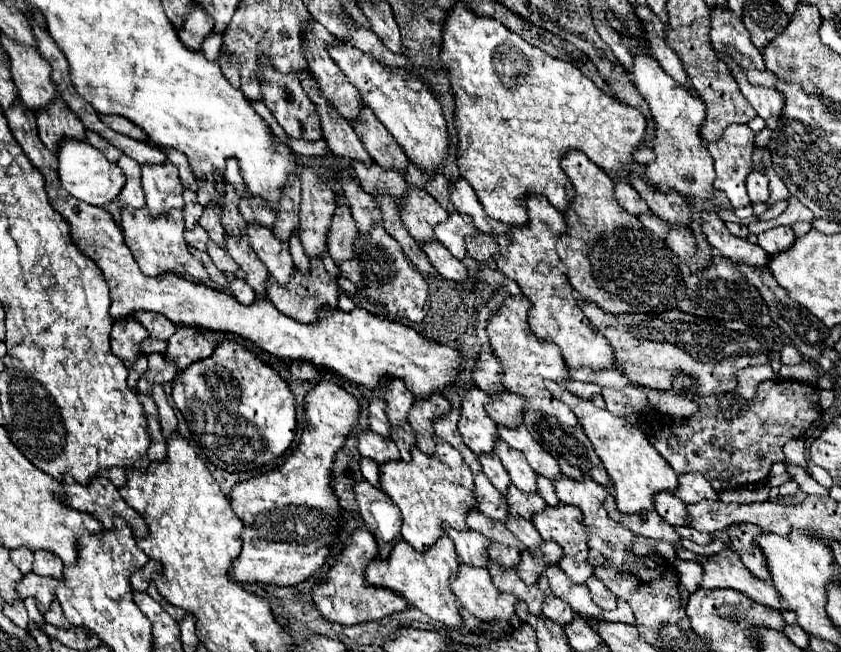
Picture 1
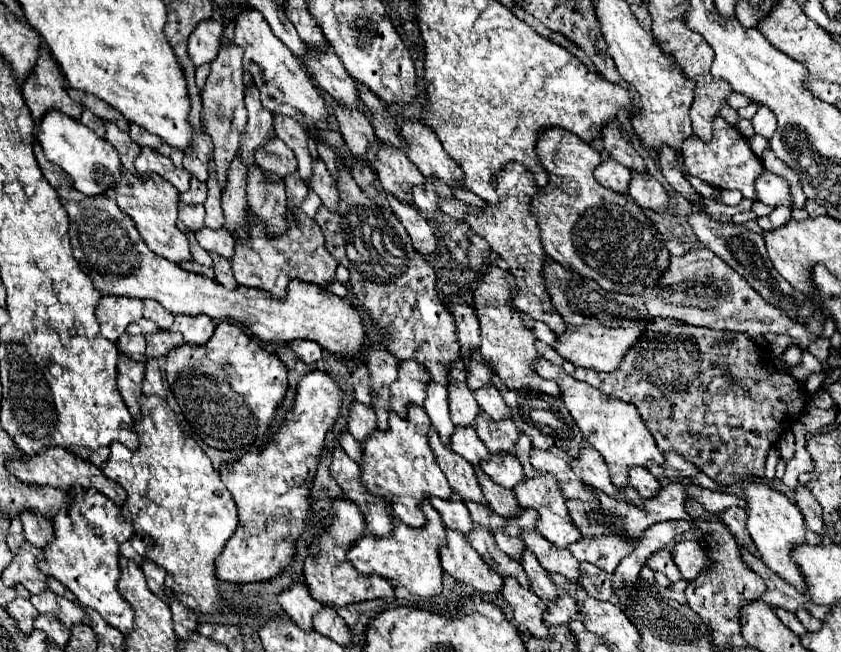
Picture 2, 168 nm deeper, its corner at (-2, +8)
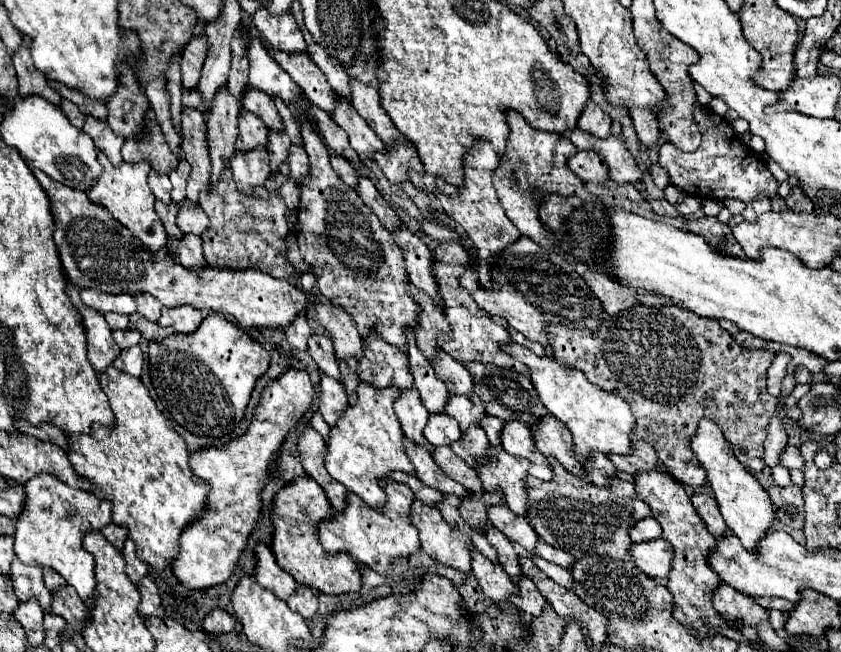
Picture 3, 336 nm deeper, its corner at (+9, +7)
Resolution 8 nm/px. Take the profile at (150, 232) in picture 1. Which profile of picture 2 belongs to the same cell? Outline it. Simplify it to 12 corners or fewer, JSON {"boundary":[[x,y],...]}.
{"boundary":[[121,173],[111,195],[149,249],[191,261],[175,227],[179,191],[163,177]]}

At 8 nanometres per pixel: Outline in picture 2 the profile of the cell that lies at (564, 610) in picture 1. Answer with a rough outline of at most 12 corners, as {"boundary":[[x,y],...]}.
{"boundary":[[529,549],[523,551],[523,565],[531,589],[543,601],[557,597],[549,573]]}

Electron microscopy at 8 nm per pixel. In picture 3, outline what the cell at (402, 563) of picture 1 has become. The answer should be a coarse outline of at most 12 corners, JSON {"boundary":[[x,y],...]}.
{"boundary":[[386,482],[374,510],[348,494],[346,510],[320,522],[328,554],[344,552],[388,576],[420,550],[408,522],[412,490]]}

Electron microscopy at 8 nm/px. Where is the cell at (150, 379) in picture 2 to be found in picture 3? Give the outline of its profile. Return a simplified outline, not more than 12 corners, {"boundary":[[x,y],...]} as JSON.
{"boundary":[[140,346],[122,350],[114,366],[140,378],[142,350]]}

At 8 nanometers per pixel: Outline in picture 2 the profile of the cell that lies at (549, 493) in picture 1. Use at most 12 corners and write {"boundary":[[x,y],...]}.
{"boundary":[[519,433],[515,456],[527,477],[536,473],[529,460],[531,441]]}

